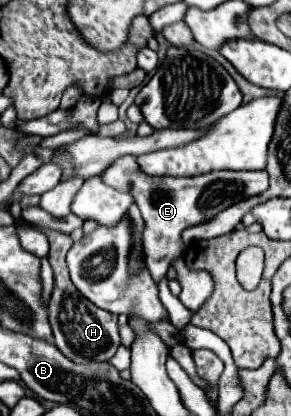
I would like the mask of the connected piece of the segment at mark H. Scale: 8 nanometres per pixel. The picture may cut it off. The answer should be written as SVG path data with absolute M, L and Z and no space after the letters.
M41 230L49 238L49 264L55 272L55 290L49 300L49 324L53 328L55 346L73 362L107 362L119 348L119 328L117 328L117 316L111 312L105 312L91 304L85 296L81 296L67 272L65 256L69 248L73 246L73 240L69 234L57 232L57 230Z

